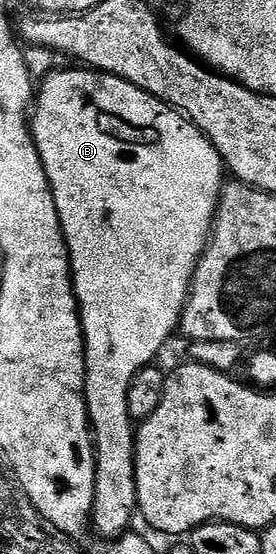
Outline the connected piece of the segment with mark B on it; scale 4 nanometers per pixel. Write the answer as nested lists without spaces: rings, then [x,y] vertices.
[[[56,68],[42,79],[41,85],[38,87],[37,97],[33,102],[33,109],[29,114],[29,125],[31,127],[31,134],[35,137],[35,147],[37,152],[41,156],[43,161],[43,167],[45,168],[45,176],[49,180],[49,188],[53,192],[53,200],[57,204],[57,216],[59,217],[59,223],[63,229],[63,239],[67,241],[67,255],[71,258],[71,283],[75,286],[75,299],[79,302],[79,318],[83,322],[83,344],[85,347],[85,376],[83,377],[83,396],[87,400],[87,416],[91,424],[93,431],[93,441],[95,444],[95,491],[93,492],[93,508],[91,509],[91,521],[90,525],[93,530],[96,530],[99,534],[107,534],[103,536],[119,536],[128,529],[127,526],[131,522],[131,517],[136,517],[137,507],[139,505],[139,497],[137,496],[137,484],[135,483],[135,436],[137,433],[136,427],[133,425],[133,419],[129,408],[127,407],[127,397],[129,396],[129,388],[131,387],[131,381],[135,378],[135,374],[143,369],[145,366],[150,366],[156,361],[155,353],[162,348],[167,342],[167,337],[171,333],[176,333],[177,327],[180,325],[183,316],[183,306],[187,303],[187,292],[191,289],[191,280],[195,277],[195,263],[199,261],[199,257],[203,254],[205,245],[209,240],[211,227],[215,220],[215,211],[219,208],[219,196],[223,191],[225,185],[225,167],[223,165],[223,157],[217,152],[217,148],[213,148],[213,144],[208,140],[205,135],[197,129],[191,122],[190,118],[184,116],[176,107],[166,106],[160,98],[155,98],[147,90],[137,88],[133,84],[129,84],[125,79],[119,78],[115,74],[104,74],[98,70],[92,70],[90,68],[79,68],[83,70],[63,70],[63,68]]]

